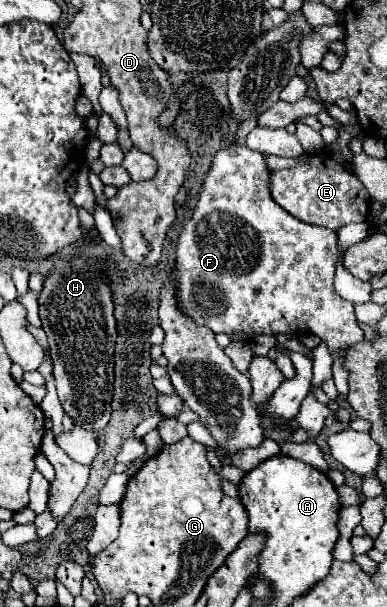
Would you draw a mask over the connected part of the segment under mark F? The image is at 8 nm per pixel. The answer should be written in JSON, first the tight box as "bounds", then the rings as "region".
{"bounds":[176,145,364,395],"region":[[[230,145],[230,147],[226,147],[226,149],[216,153],[216,157],[212,161],[212,169],[204,179],[204,189],[200,193],[198,205],[194,209],[194,215],[192,215],[190,221],[186,221],[186,225],[182,229],[182,235],[180,235],[180,241],[178,241],[178,249],[176,249],[176,281],[178,281],[180,291],[182,291],[184,313],[188,313],[192,319],[196,319],[196,323],[210,327],[214,333],[226,333],[232,341],[238,341],[240,335],[248,339],[248,337],[254,337],[254,335],[260,335],[260,333],[274,335],[274,333],[298,333],[298,331],[304,331],[304,333],[318,335],[320,339],[324,339],[328,343],[328,349],[330,349],[330,353],[334,357],[332,371],[334,371],[336,389],[338,389],[340,395],[348,395],[348,381],[346,381],[348,377],[346,377],[346,371],[340,365],[338,351],[358,343],[358,339],[364,337],[364,333],[358,327],[358,321],[354,317],[354,305],[350,301],[342,299],[340,295],[336,295],[336,291],[334,291],[332,279],[334,279],[334,273],[336,273],[338,259],[342,255],[342,251],[338,247],[338,233],[332,231],[332,229],[324,229],[320,225],[308,225],[308,223],[292,217],[278,203],[274,203],[272,197],[268,195],[268,175],[270,175],[270,171],[264,165],[264,155],[258,153],[258,151],[248,149],[246,145]]]}

